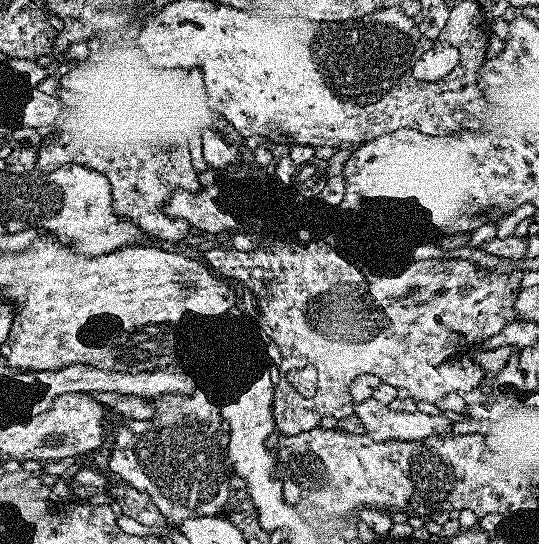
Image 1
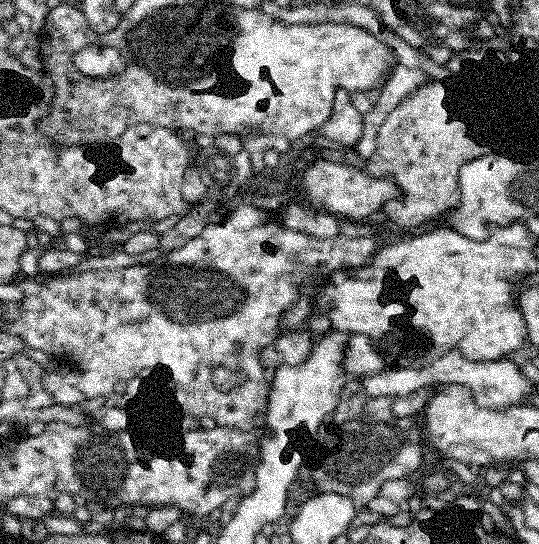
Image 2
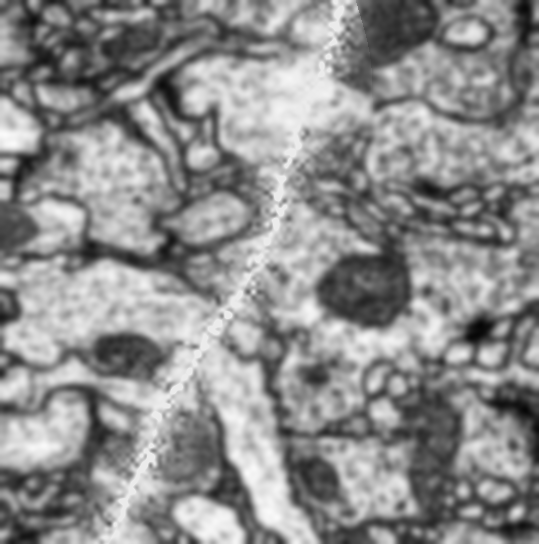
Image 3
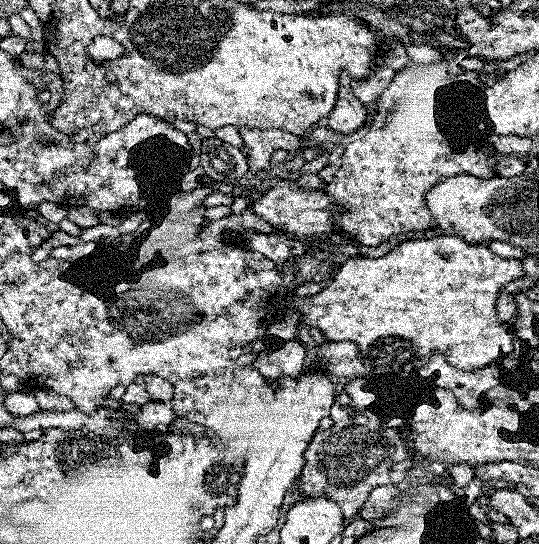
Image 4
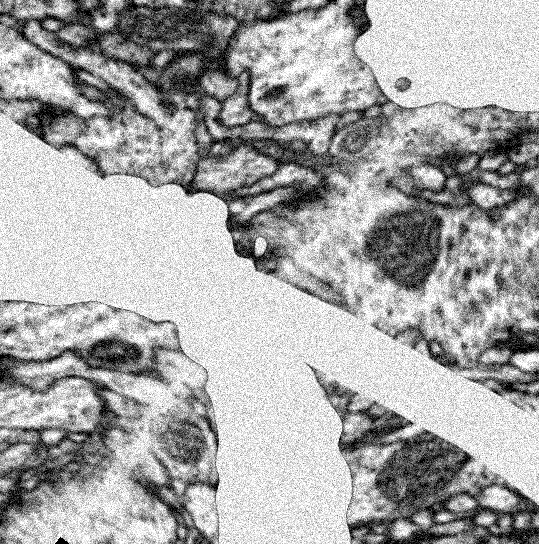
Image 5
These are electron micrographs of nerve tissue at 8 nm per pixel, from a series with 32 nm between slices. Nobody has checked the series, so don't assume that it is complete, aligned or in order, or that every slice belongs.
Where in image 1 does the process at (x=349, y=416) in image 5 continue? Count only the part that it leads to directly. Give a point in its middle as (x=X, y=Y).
(x=380, y=421)

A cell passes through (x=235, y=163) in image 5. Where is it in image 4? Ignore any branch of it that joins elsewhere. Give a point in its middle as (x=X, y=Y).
(x=298, y=212)

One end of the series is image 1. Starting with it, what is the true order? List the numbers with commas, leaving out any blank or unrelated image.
1, 2, 3, 4, 5

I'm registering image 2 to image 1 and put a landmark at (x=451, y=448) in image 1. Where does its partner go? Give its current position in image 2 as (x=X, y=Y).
(x=78, y=436)

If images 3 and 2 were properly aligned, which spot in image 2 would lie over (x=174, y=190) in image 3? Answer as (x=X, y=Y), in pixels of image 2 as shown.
(x=371, y=156)

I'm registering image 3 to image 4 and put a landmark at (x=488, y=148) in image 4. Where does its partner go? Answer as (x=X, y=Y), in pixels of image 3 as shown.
(x=23, y=171)

